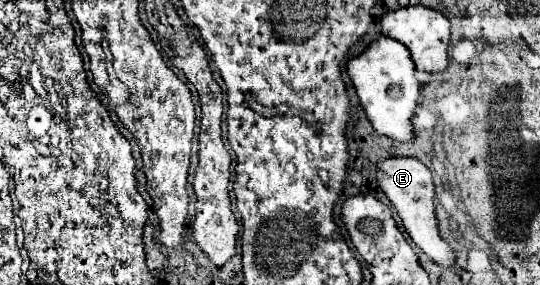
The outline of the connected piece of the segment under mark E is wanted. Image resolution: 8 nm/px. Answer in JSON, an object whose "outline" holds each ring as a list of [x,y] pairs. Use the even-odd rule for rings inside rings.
{"outline":[[[406,156],[386,158],[386,160],[378,162],[376,184],[386,194],[386,198],[392,202],[392,206],[396,208],[412,242],[424,254],[428,254],[436,264],[440,264],[444,268],[454,268],[454,252],[450,250],[448,242],[444,242],[442,236],[438,234],[438,222],[434,218],[436,202],[434,202],[434,184],[432,184],[430,170],[418,158],[406,158]]]}

